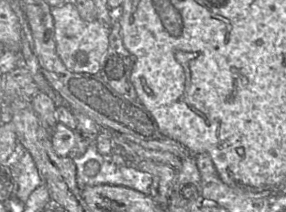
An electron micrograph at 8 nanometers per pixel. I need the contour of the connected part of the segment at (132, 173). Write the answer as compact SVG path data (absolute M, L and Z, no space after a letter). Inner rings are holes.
M94 141L86 150L86 152L79 156L69 156L73 159L77 172L77 184L80 189L87 186L98 186L108 184L113 186L125 186L135 189L144 194L150 195L150 185L152 184L152 176L144 171L139 170L135 165L128 165L126 167L118 167L111 158L104 158L97 150L96 141Z

